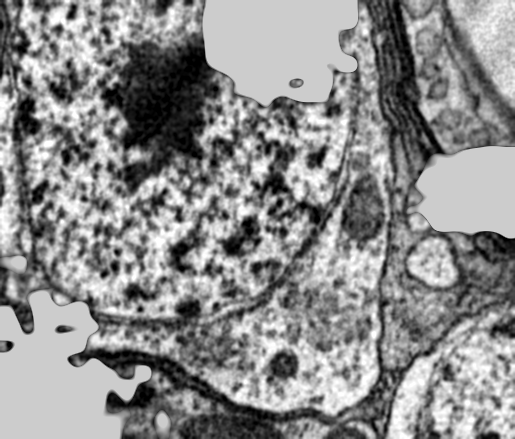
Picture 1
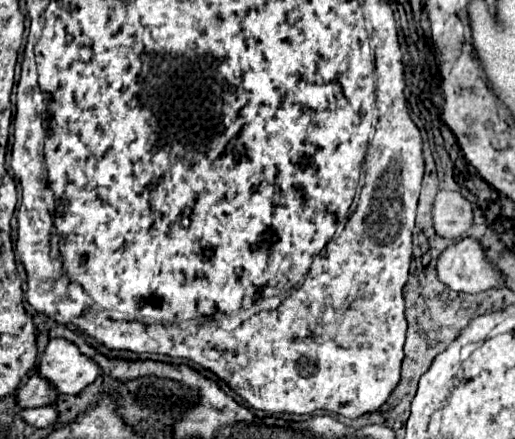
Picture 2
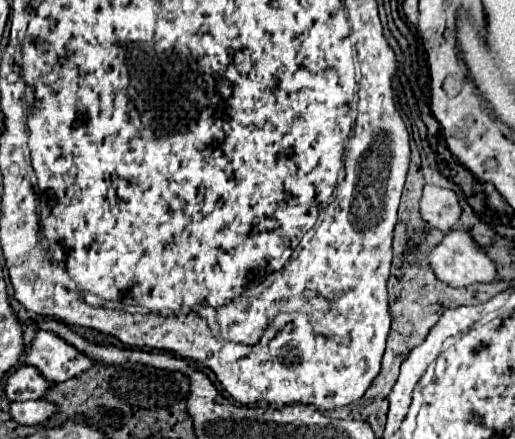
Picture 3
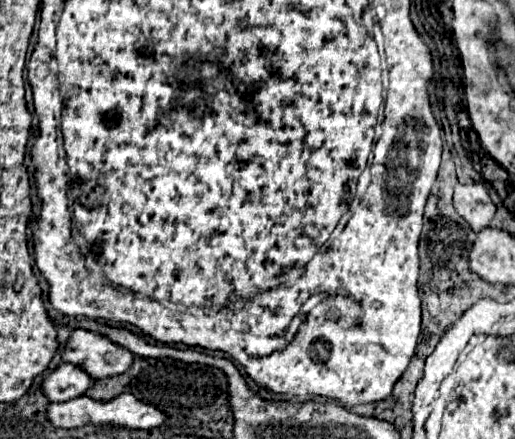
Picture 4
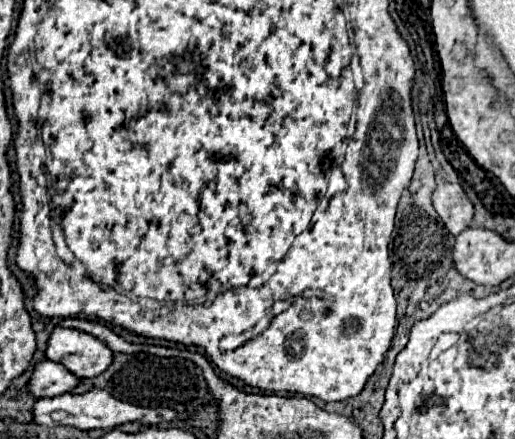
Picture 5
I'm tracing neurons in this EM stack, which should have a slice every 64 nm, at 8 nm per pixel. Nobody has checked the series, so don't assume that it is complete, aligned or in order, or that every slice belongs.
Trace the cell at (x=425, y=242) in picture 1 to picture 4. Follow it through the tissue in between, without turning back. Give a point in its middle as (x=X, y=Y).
(x=500, y=258)

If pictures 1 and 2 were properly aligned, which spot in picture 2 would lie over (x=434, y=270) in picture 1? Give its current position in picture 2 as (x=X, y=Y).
(x=454, y=275)

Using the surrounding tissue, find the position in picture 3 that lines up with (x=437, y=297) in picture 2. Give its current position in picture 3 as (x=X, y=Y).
(x=417, y=292)

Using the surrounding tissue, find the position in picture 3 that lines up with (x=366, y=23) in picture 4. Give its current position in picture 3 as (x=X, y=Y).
(x=339, y=24)

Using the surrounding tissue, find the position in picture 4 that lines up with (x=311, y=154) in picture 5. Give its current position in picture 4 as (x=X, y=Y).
(x=338, y=153)

